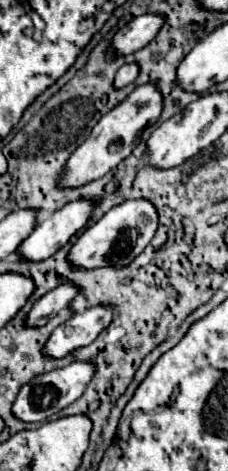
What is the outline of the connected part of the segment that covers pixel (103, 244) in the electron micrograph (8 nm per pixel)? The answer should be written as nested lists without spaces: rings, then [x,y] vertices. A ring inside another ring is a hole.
[[[126,200],[106,212],[94,226],[90,226],[74,242],[70,250],[70,262],[78,268],[98,268],[98,266],[128,266],[154,238],[158,228],[158,212],[150,200]]]

